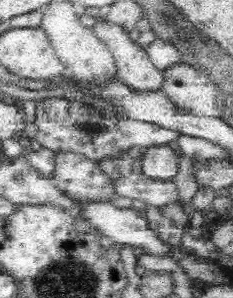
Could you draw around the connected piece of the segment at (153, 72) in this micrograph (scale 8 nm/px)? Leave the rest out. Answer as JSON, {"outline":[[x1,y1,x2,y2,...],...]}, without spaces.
{"outline":[[105,18,97,19,91,30,112,52,122,83,138,93,162,90,164,72,150,61,144,48,130,39,128,31]]}

